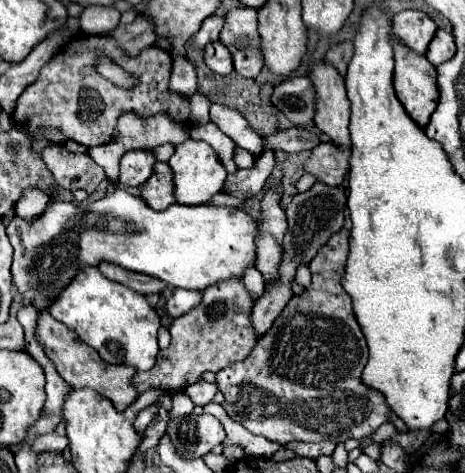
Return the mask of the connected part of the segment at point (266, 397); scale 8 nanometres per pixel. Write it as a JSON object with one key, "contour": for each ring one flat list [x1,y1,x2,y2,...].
{"contour":[[342,228,336,232,310,262,312,286,300,296,294,296,282,314,274,320,272,328,258,338,248,360,232,364,216,374,216,382,222,382,224,410,236,422,240,422,252,434,264,436,278,444,288,444,294,440,302,442,344,442,348,438,364,438,378,430,380,424,390,420,390,408,382,392,366,386,362,382,362,370,368,358,364,334,356,322,352,300,344,292,340,280,344,276,348,258,348,238,350,232]]}

